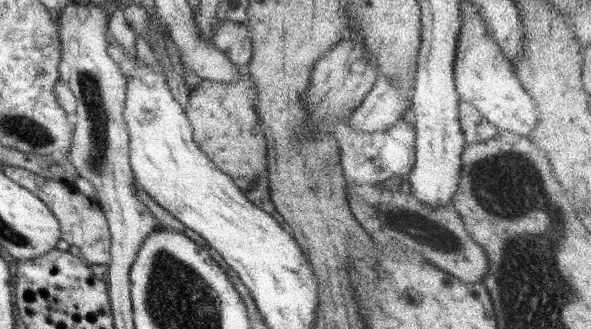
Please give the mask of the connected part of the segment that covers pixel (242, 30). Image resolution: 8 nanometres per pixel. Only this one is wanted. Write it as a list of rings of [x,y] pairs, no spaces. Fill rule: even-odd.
[[[219,21],[213,37],[215,46],[238,66],[243,66],[252,57],[250,30],[246,23]]]

